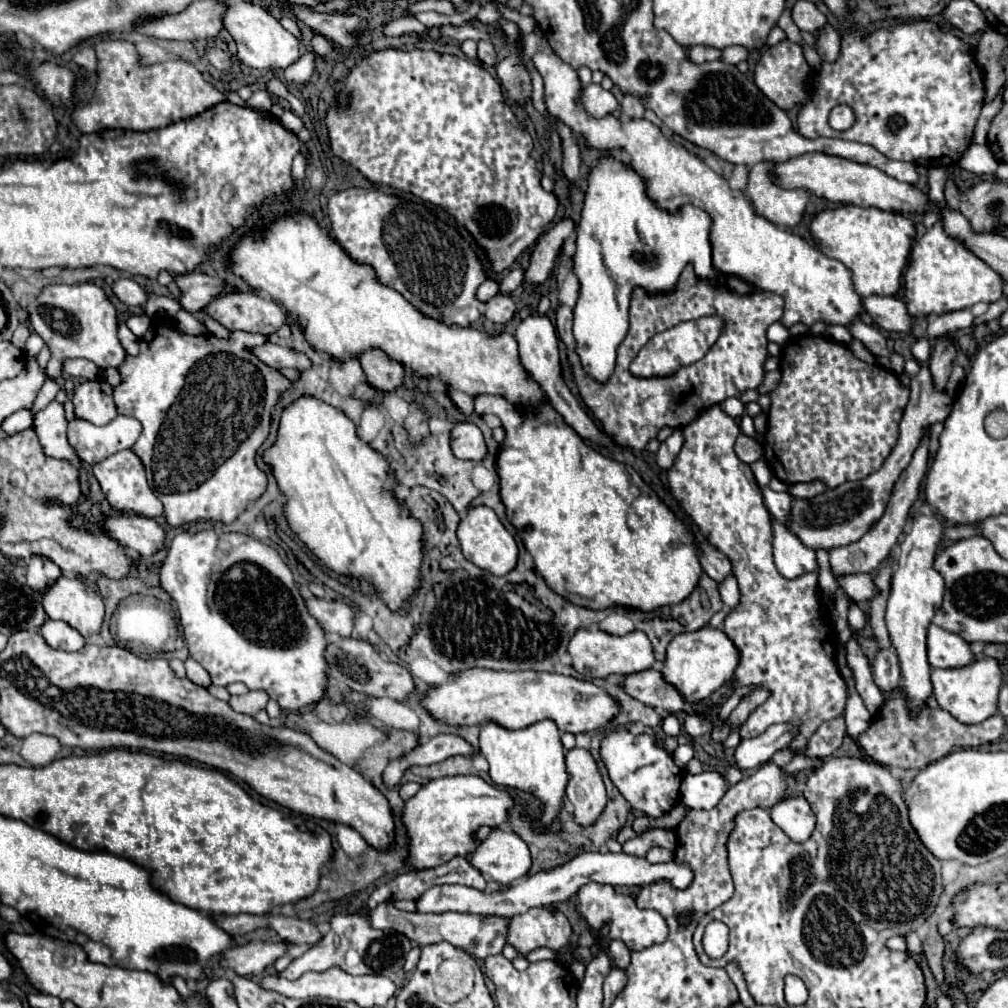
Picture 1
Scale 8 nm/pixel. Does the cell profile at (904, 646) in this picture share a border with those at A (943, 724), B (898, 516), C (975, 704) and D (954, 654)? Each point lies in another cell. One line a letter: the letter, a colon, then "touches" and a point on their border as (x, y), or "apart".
A: touches (907, 701)
B: touches (899, 539)
C: touches (930, 681)
D: touches (926, 648)

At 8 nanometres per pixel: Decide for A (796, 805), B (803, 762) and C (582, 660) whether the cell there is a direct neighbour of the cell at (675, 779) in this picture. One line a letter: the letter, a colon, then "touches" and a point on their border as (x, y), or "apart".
A: apart
B: apart
C: apart

